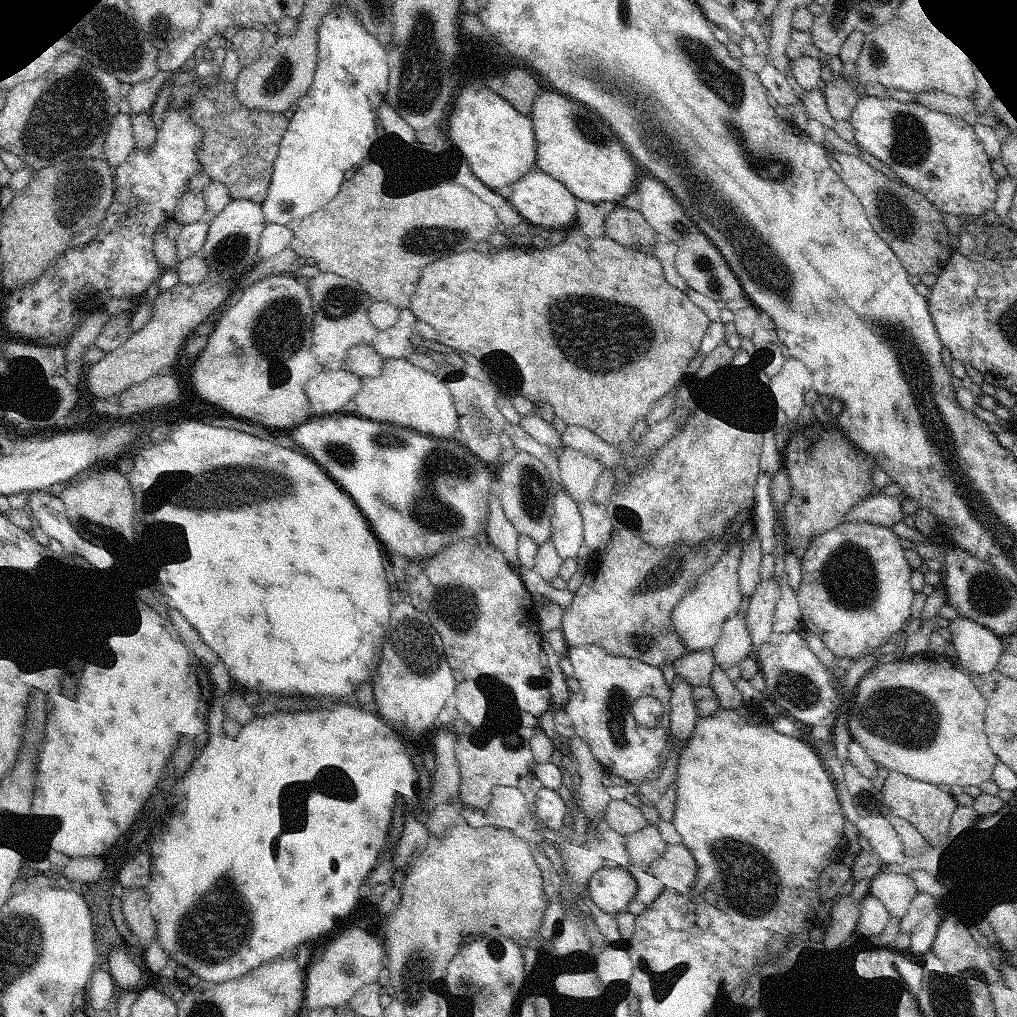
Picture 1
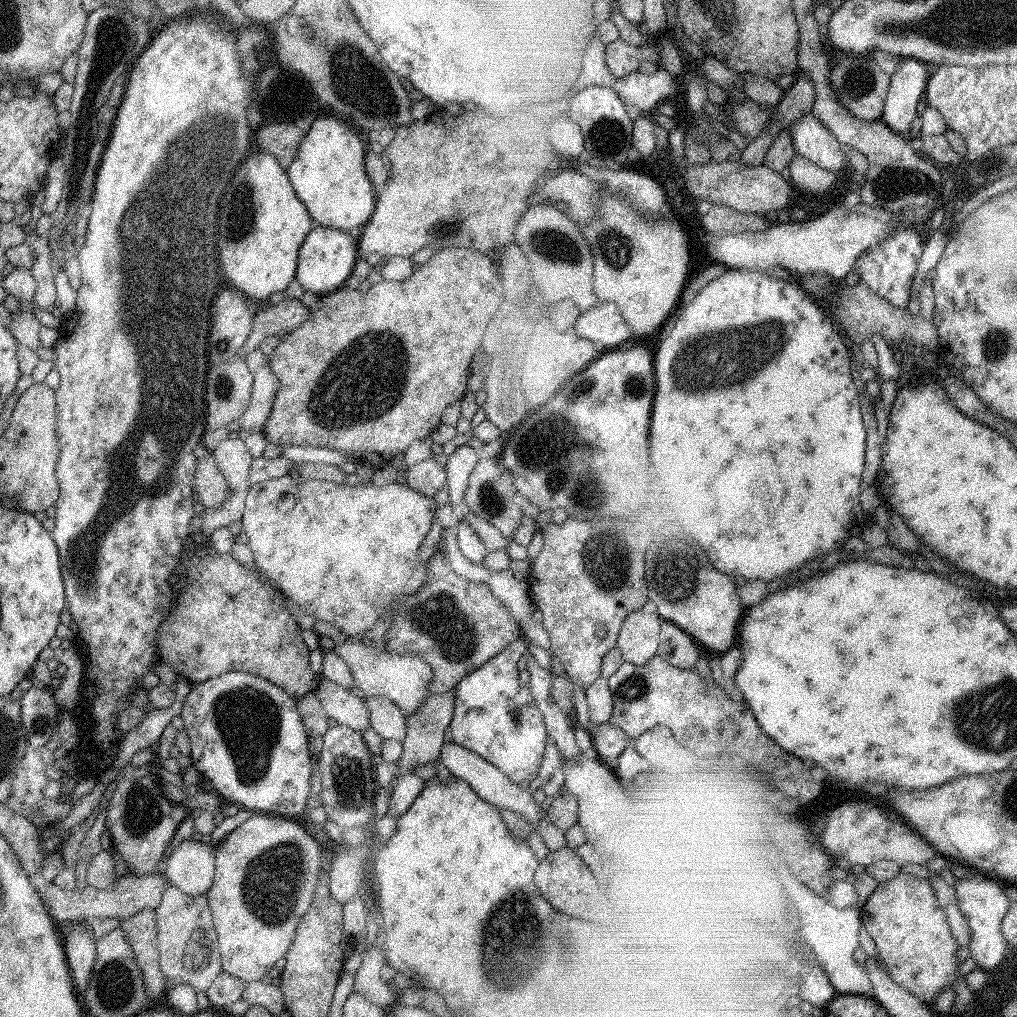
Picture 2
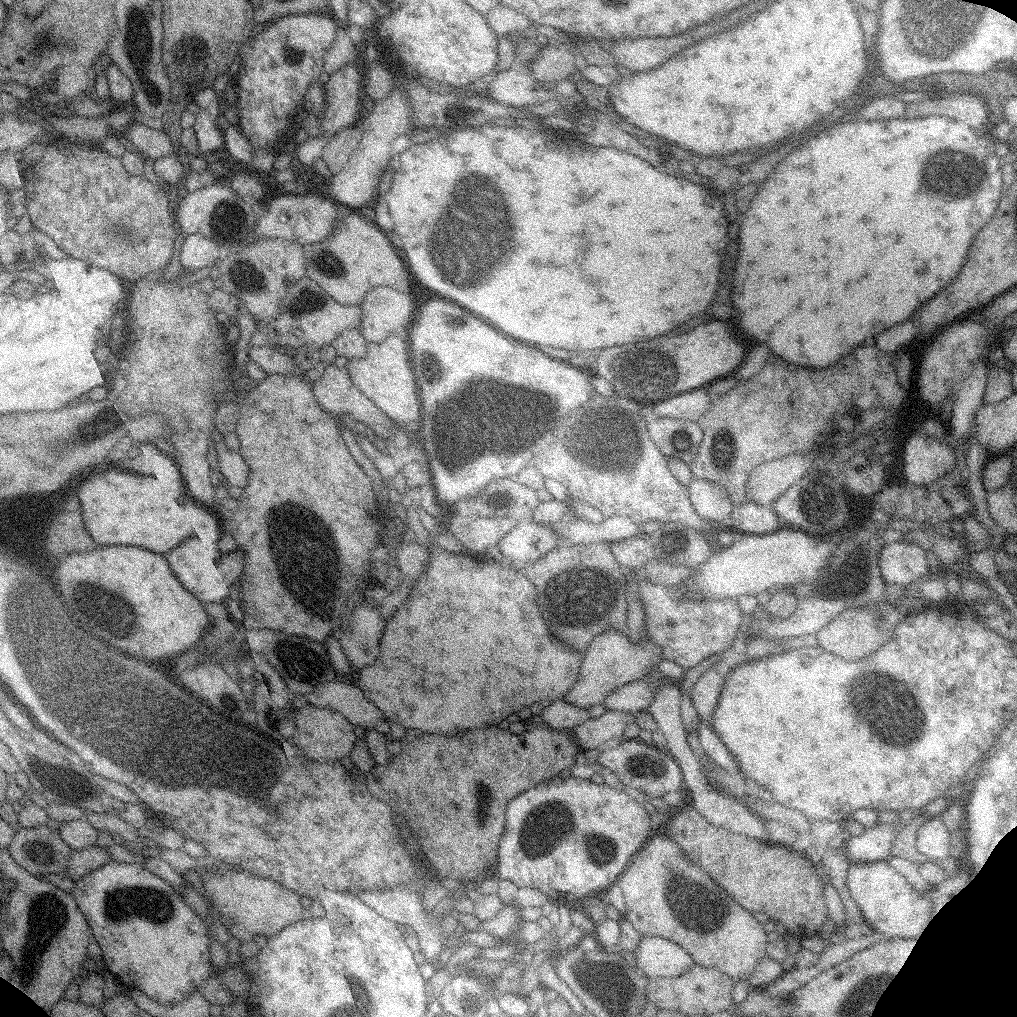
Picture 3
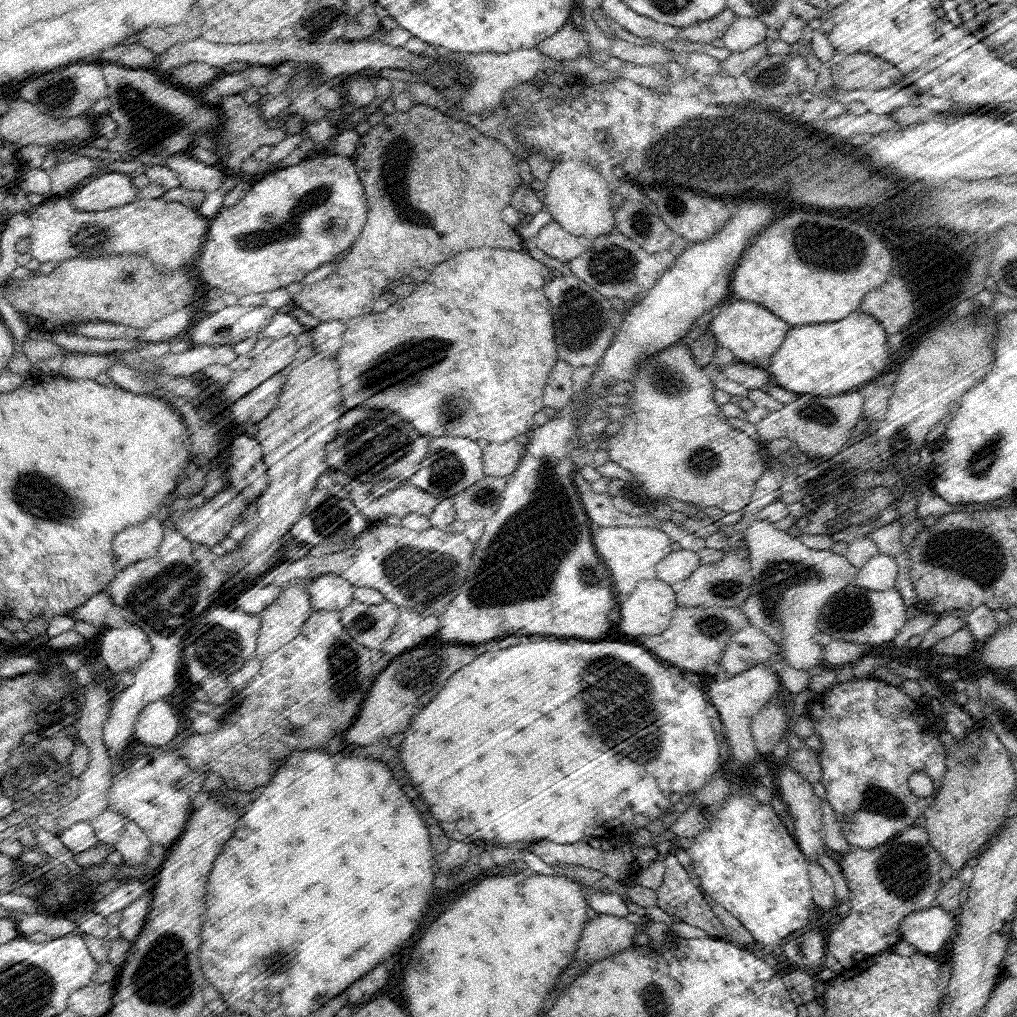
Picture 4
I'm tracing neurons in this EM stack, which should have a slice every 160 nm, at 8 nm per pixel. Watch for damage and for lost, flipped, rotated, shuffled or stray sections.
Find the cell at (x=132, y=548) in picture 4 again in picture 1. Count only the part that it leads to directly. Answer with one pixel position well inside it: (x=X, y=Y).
(x=674, y=873)

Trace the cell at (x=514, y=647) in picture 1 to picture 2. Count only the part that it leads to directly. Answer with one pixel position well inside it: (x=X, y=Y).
(x=590, y=575)

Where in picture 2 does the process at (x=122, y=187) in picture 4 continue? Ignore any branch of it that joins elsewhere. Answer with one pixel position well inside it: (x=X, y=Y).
(x=192, y=866)

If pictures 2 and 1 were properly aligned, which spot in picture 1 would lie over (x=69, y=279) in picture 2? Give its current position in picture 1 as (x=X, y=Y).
(x=775, y=94)

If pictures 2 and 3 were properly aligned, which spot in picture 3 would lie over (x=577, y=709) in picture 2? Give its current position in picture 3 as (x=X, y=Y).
(x=709, y=524)

